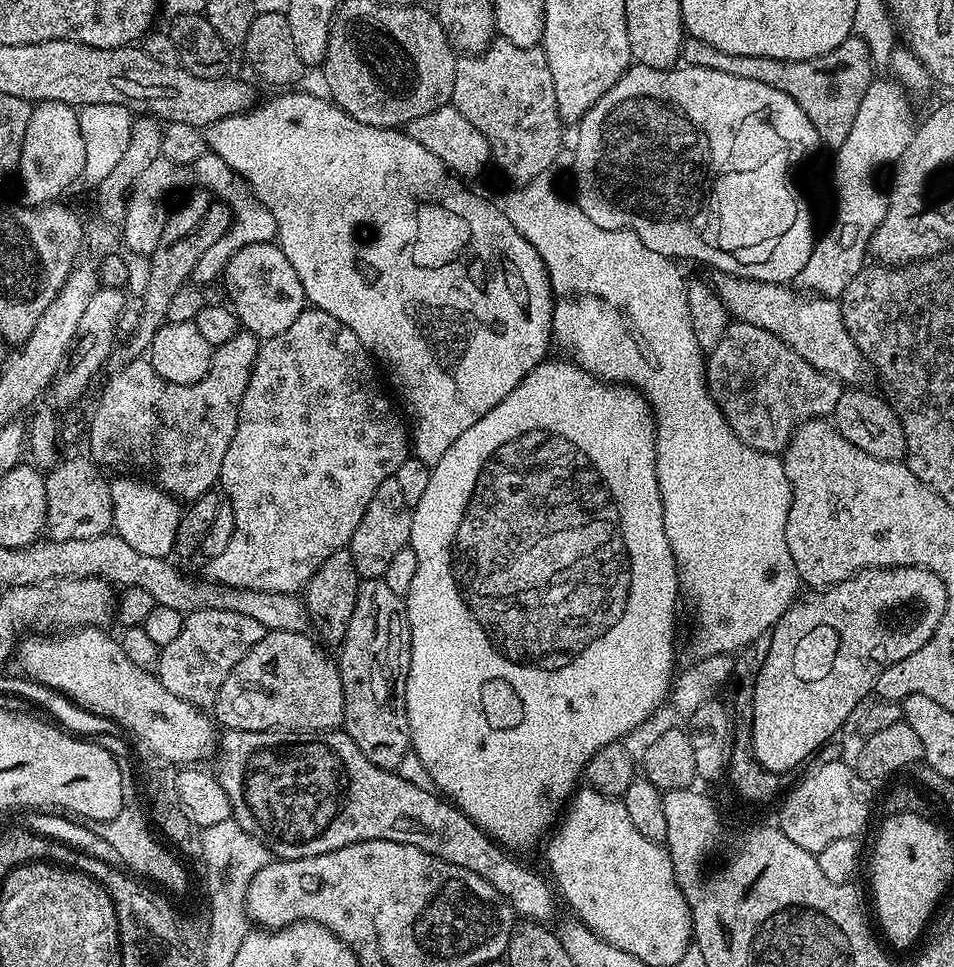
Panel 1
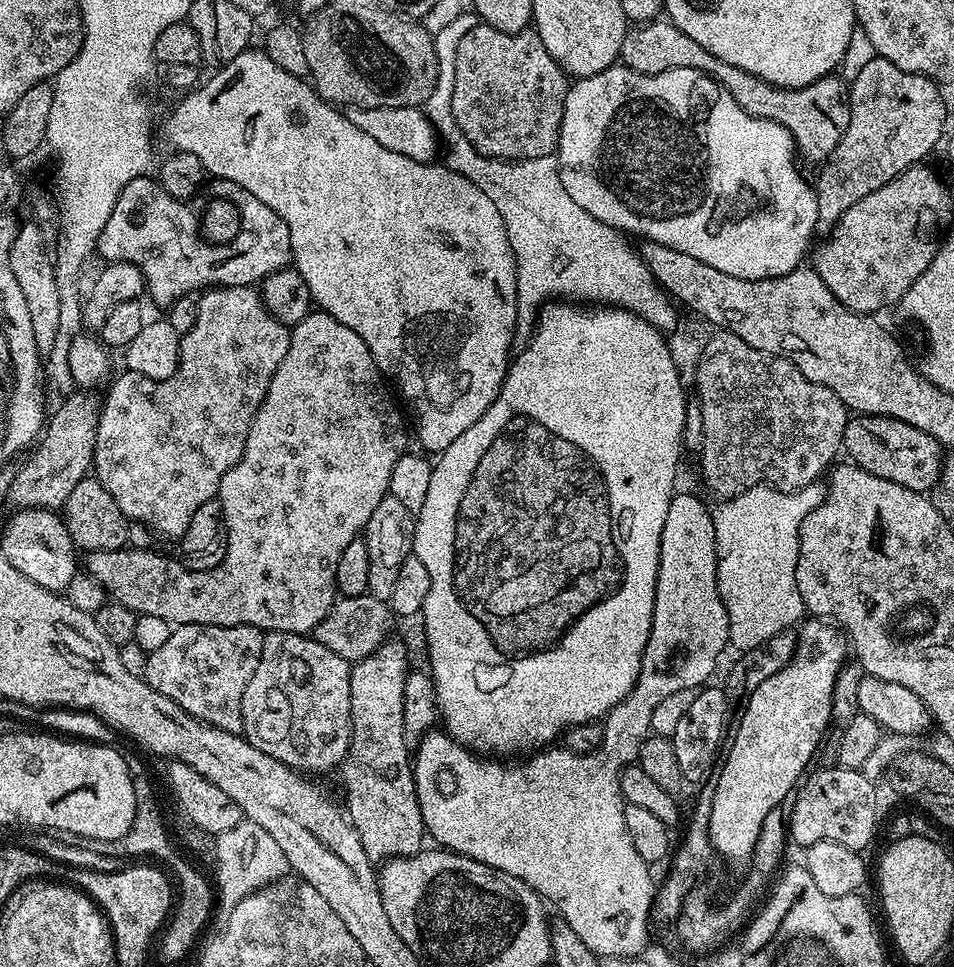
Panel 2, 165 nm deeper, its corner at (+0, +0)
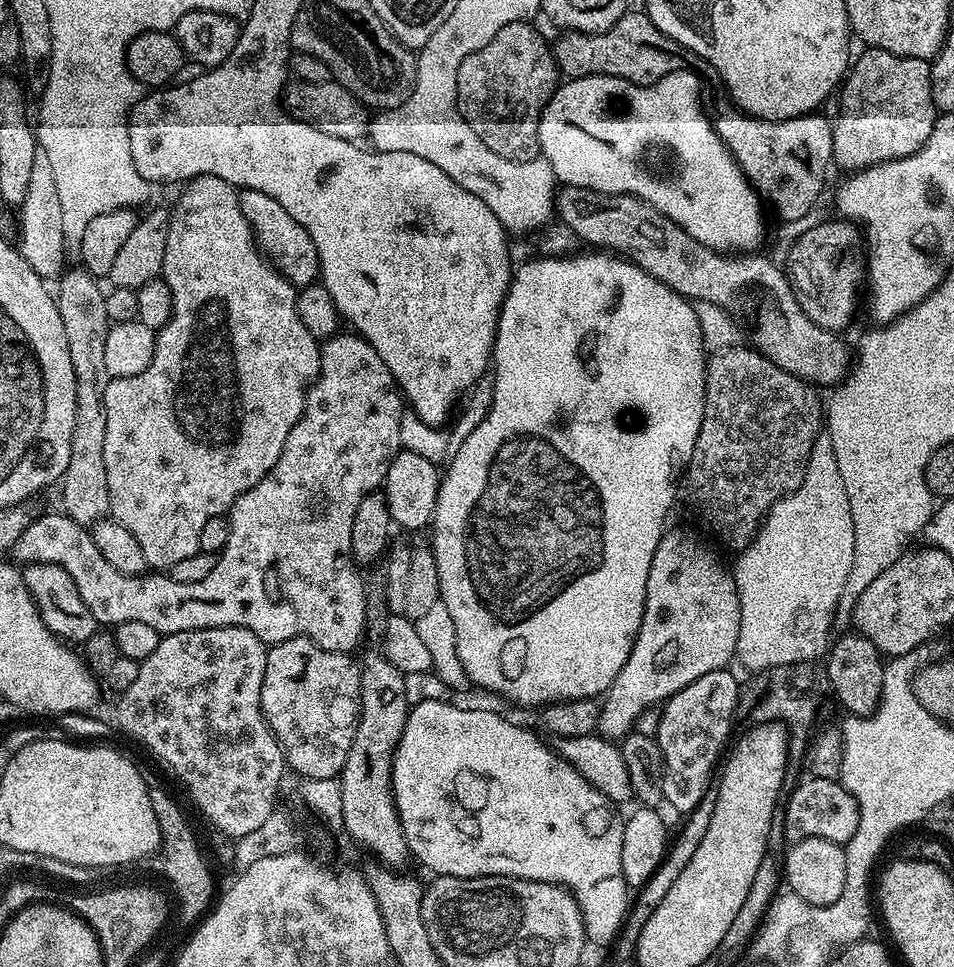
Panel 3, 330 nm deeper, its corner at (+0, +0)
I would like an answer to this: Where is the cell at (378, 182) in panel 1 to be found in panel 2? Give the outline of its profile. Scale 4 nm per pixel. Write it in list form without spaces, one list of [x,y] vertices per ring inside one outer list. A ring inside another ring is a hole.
[[[249,46],[229,64],[217,67],[209,80],[207,77],[191,92],[177,99],[180,101],[164,120],[164,136],[168,139],[169,149],[194,154],[209,177],[242,186],[242,190],[254,194],[258,202],[266,202],[266,206],[270,206],[270,210],[286,222],[290,230],[292,264],[302,274],[313,305],[319,311],[338,318],[342,326],[350,326],[350,330],[366,342],[370,354],[374,354],[374,362],[381,373],[396,376],[396,384],[404,395],[403,403],[412,407],[412,416],[416,419],[415,439],[416,436],[420,439],[425,453],[442,453],[450,442],[454,442],[454,438],[470,430],[470,426],[474,426],[474,422],[490,410],[508,373],[508,351],[514,345],[516,334],[516,259],[510,250],[510,238],[506,234],[502,214],[498,214],[498,206],[494,206],[494,202],[490,202],[490,198],[486,198],[486,194],[482,194],[482,190],[478,190],[478,186],[474,186],[474,182],[470,182],[470,178],[461,172],[450,170],[440,162],[414,162],[414,158],[406,158],[406,154],[394,154],[386,150],[386,146],[378,146],[378,142],[374,142],[370,134],[358,130],[358,126],[354,126],[337,105],[323,100],[307,79],[288,74],[269,58],[263,47],[256,47]]]

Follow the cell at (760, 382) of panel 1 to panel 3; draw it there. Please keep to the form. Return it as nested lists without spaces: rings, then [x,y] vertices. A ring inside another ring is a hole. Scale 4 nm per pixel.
[[[735,346],[724,348],[720,351],[713,351],[707,357],[704,365],[706,374],[706,394],[704,395],[704,413],[702,414],[702,426],[698,430],[698,442],[694,442],[694,454],[686,469],[686,484],[688,480],[688,496],[696,507],[698,515],[704,519],[704,524],[725,544],[728,548],[743,550],[748,547],[757,529],[761,525],[766,513],[779,500],[783,500],[793,492],[798,491],[803,484],[804,475],[807,472],[808,463],[813,459],[812,447],[817,436],[822,432],[822,400],[816,397],[817,389],[809,384],[807,380],[800,380],[794,374],[782,370],[774,362],[770,362],[760,352],[751,347],[742,348]]]

